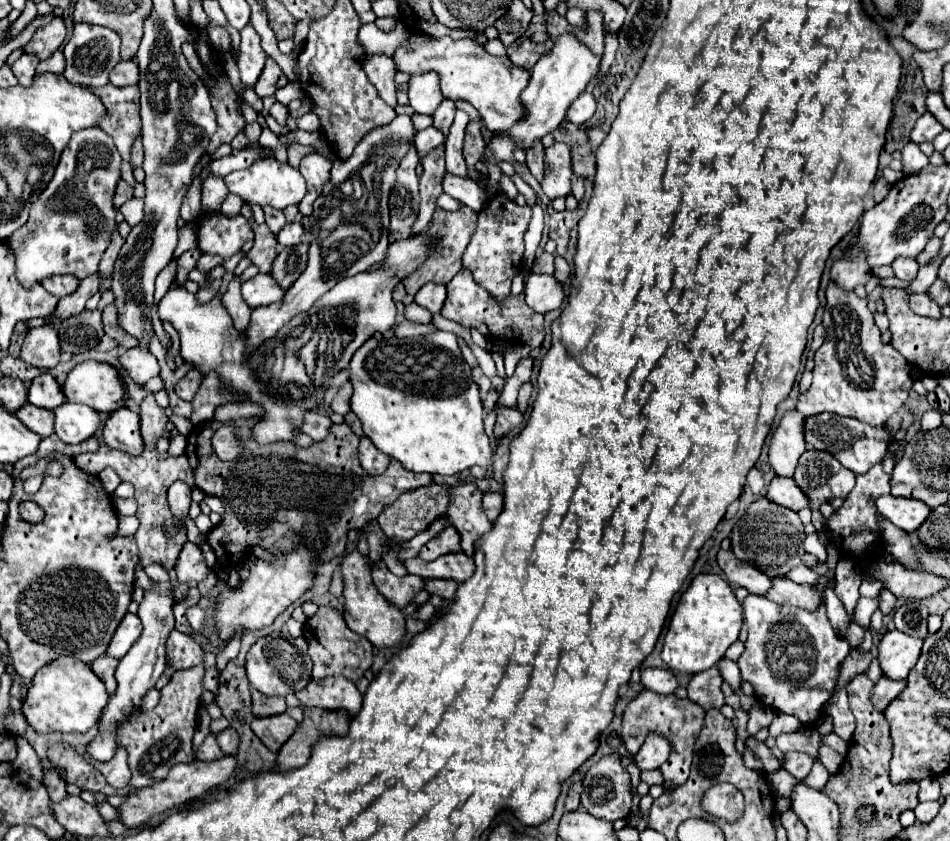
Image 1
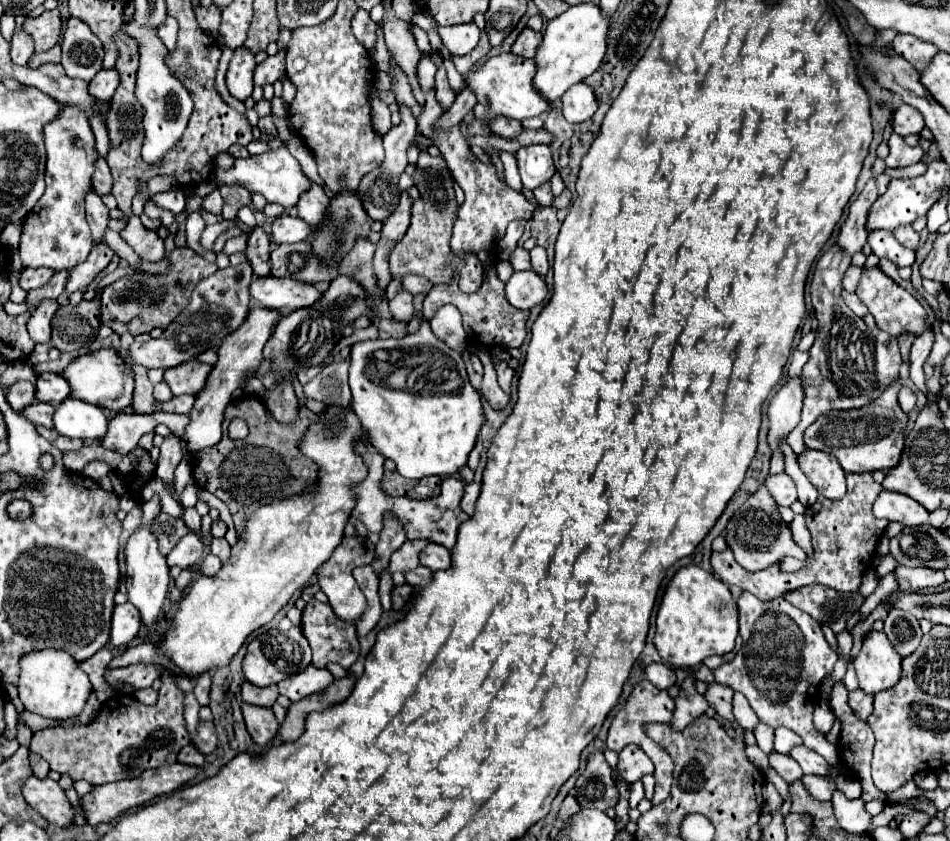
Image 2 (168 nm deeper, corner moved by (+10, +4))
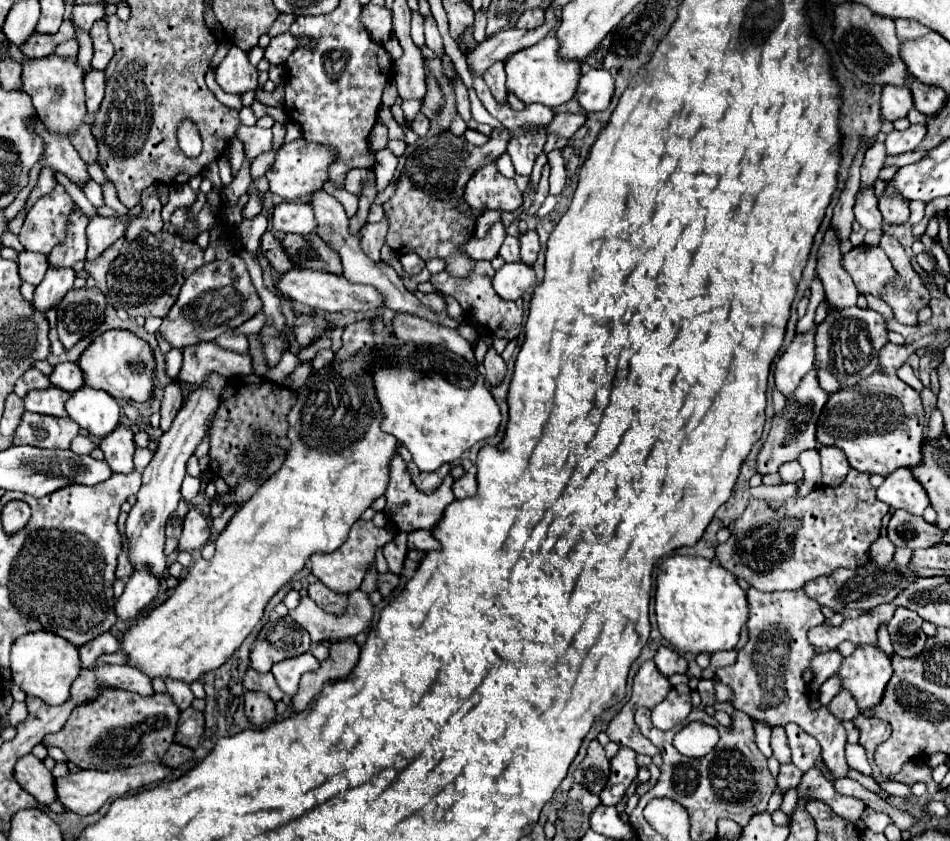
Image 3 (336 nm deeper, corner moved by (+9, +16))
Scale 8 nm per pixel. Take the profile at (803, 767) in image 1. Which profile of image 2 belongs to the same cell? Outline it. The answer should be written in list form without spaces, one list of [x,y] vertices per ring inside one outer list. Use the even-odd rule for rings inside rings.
[[[770,752],[768,754],[770,766],[788,782],[796,782],[802,778],[802,768],[798,768],[798,762],[792,756],[782,756],[780,752]]]

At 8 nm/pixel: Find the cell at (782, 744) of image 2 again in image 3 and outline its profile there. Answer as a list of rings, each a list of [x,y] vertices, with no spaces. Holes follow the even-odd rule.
[[[787,724],[785,730],[787,730],[787,738],[789,738],[789,746],[791,746],[791,752],[793,752],[795,766],[803,774],[811,768],[817,768],[829,782],[833,782],[827,768],[823,768],[825,764],[821,762],[819,742],[815,738],[811,738],[807,732],[803,732],[801,728],[797,728],[797,724]]]

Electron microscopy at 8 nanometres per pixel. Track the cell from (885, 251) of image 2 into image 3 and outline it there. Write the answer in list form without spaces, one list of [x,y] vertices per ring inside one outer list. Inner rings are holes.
[[[873,186],[871,188],[861,188],[855,196],[855,220],[865,228],[865,230],[879,230],[883,220],[881,220],[881,212],[877,208],[877,198],[873,196]]]

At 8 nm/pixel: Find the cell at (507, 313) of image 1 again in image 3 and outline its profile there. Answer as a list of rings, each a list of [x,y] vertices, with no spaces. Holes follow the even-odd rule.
[[[479,260],[479,262],[475,264],[475,268],[473,268],[465,278],[453,278],[449,272],[443,270],[443,272],[439,272],[439,274],[433,274],[433,276],[431,276],[431,284],[433,284],[437,290],[441,290],[441,292],[453,296],[453,298],[461,304],[463,312],[467,312],[475,322],[487,326],[497,338],[513,340],[513,338],[521,332],[523,302],[521,302],[521,300],[507,302],[507,300],[499,298],[497,292],[493,290],[493,286],[491,286],[493,276],[495,276],[495,270],[493,270],[491,262]]]

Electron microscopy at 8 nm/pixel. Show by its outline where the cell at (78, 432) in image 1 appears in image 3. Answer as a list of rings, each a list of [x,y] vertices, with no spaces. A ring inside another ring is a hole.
[[[83,386],[71,394],[65,406],[69,418],[97,438],[111,434],[119,424],[121,408],[117,400],[109,396],[105,390]]]

